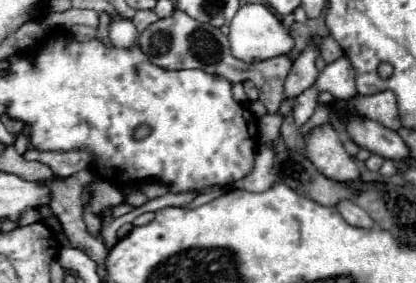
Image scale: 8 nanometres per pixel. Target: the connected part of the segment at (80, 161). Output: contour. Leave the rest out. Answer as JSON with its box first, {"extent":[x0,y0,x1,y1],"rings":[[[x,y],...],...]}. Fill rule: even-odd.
{"extent":[23,149,91,177],"rings":[[[29,149],[29,151],[25,151],[23,157],[27,161],[39,161],[39,163],[49,165],[57,177],[75,175],[77,171],[89,167],[89,163],[91,163],[87,153],[55,153],[55,151],[41,153],[37,149]]]}

